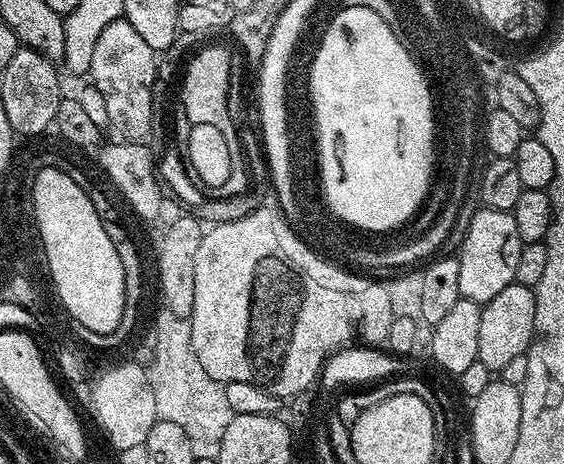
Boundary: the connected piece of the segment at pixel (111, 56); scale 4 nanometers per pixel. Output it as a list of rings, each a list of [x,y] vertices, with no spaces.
[[[119,19],[106,23],[102,35],[94,46],[89,74],[91,84],[102,91],[106,99],[106,112],[110,115],[110,126],[120,132],[121,138],[132,143],[140,143],[151,134],[154,116],[152,116],[152,88],[156,85],[157,50],[152,49],[130,27],[130,23]]]

